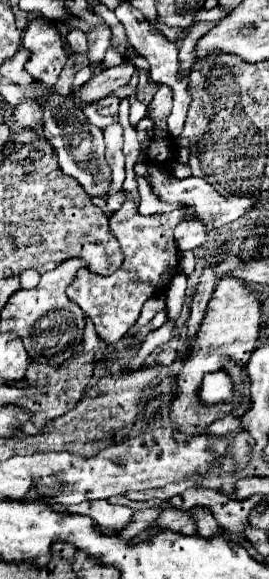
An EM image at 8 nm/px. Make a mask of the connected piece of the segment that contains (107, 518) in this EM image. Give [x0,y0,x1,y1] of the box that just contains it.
[50,501,132,531]

